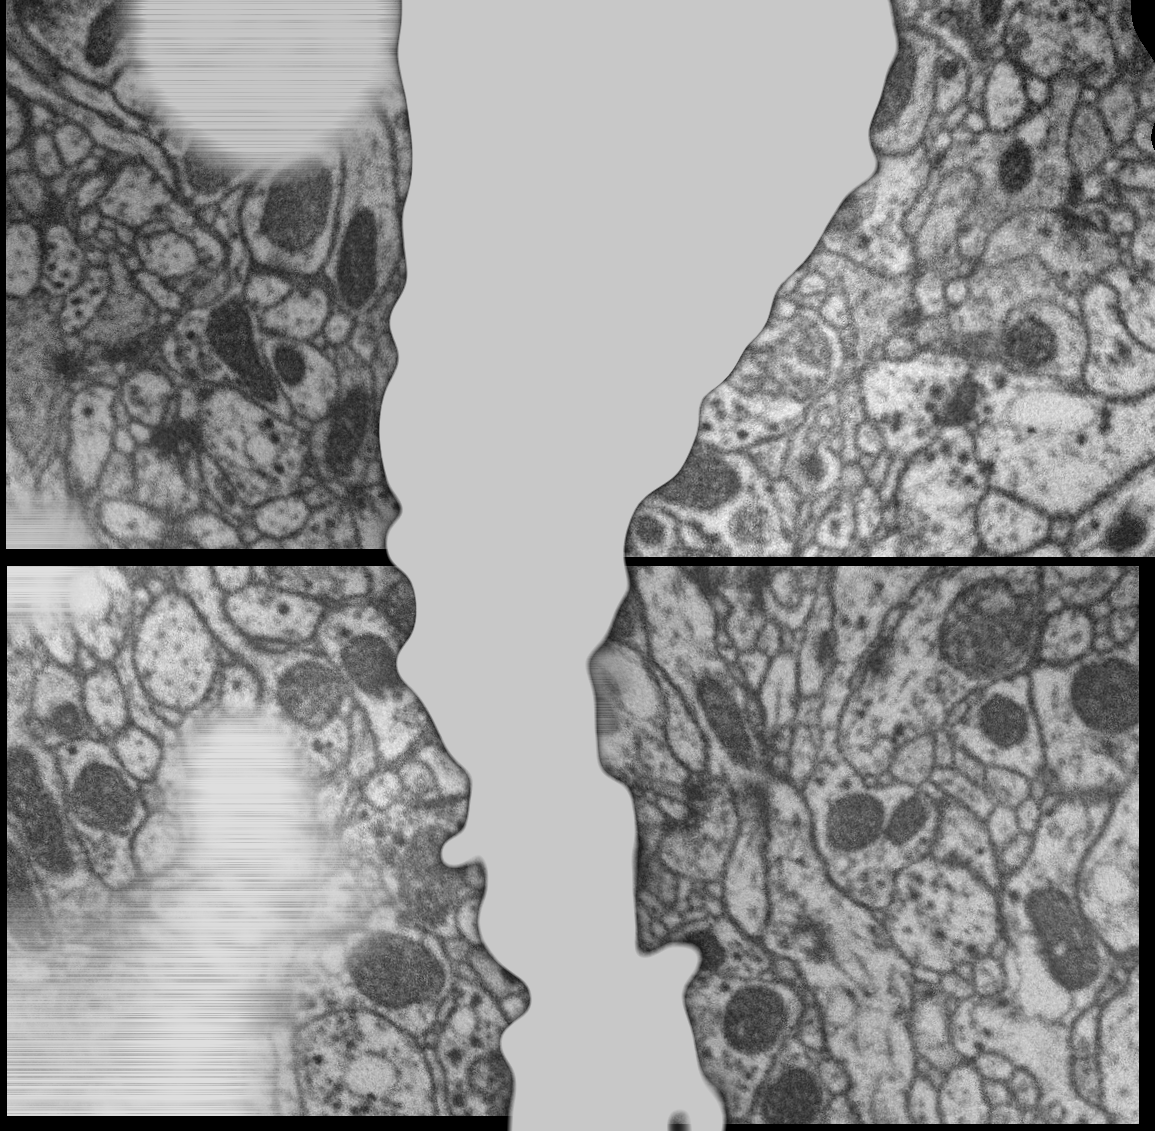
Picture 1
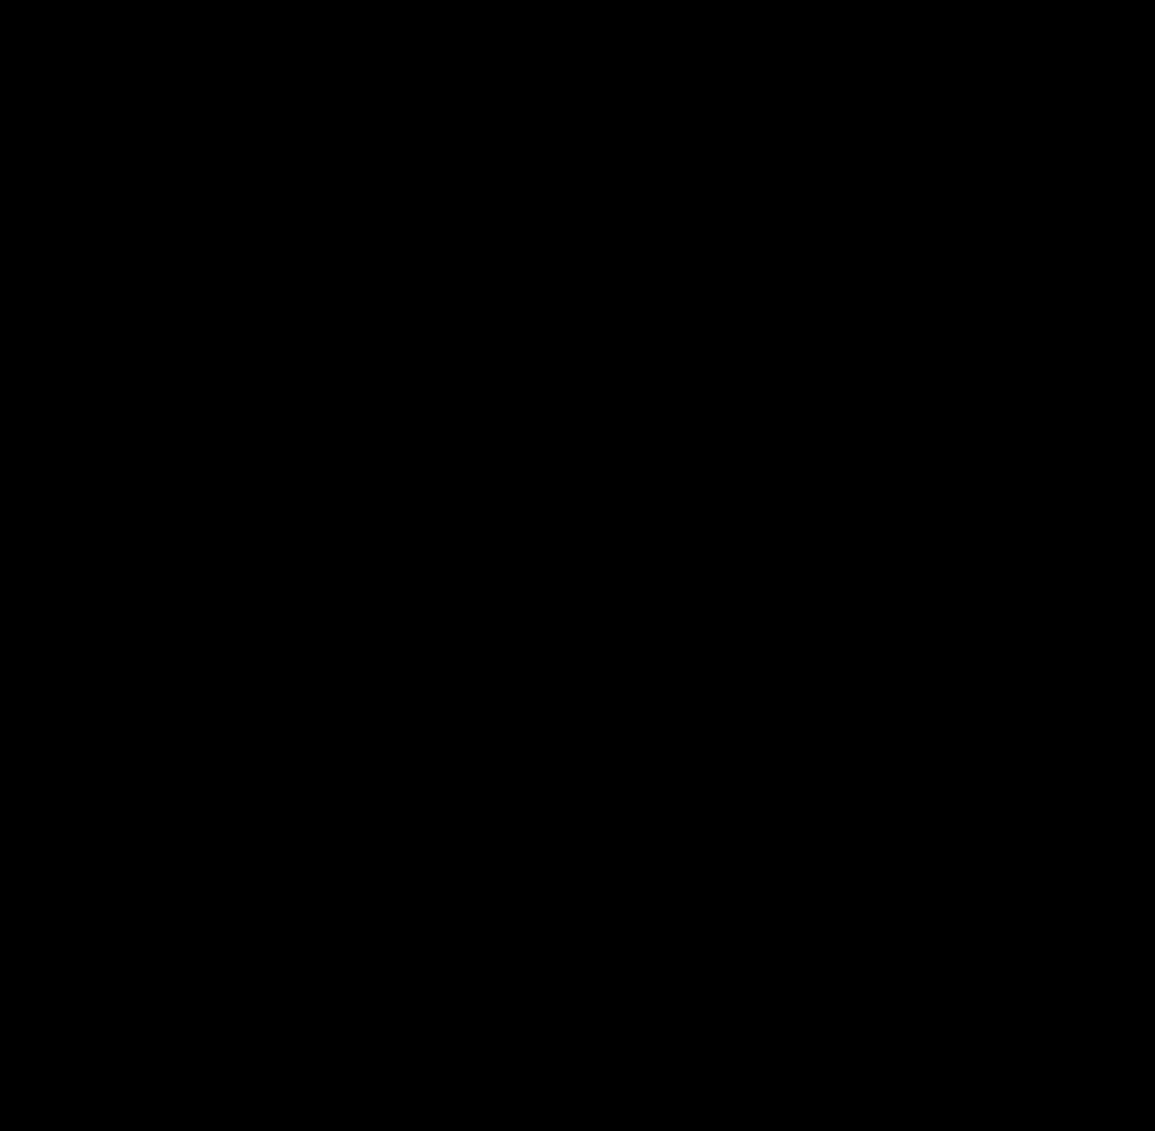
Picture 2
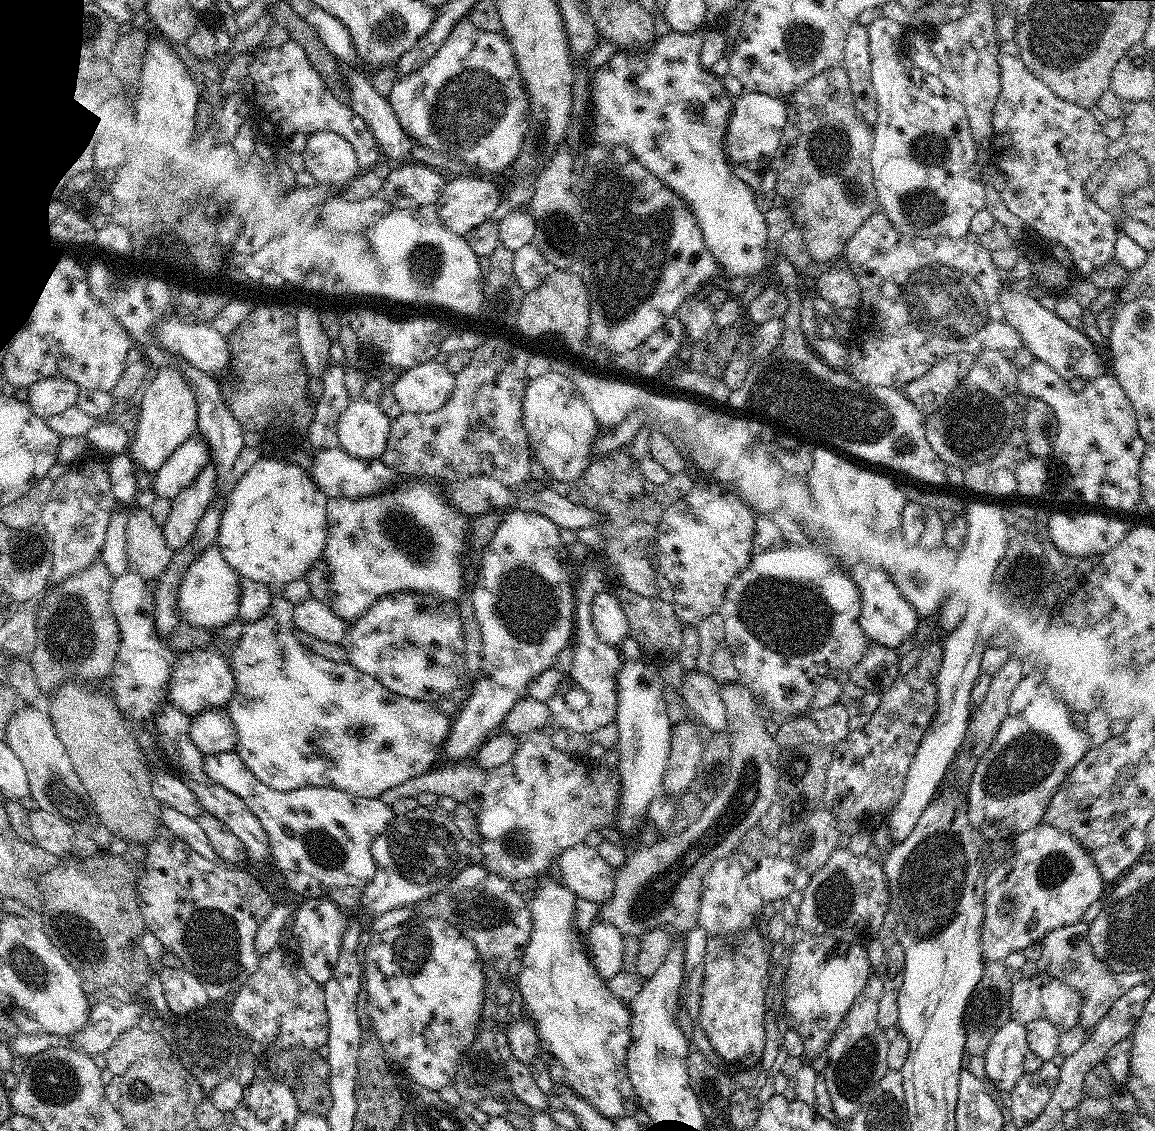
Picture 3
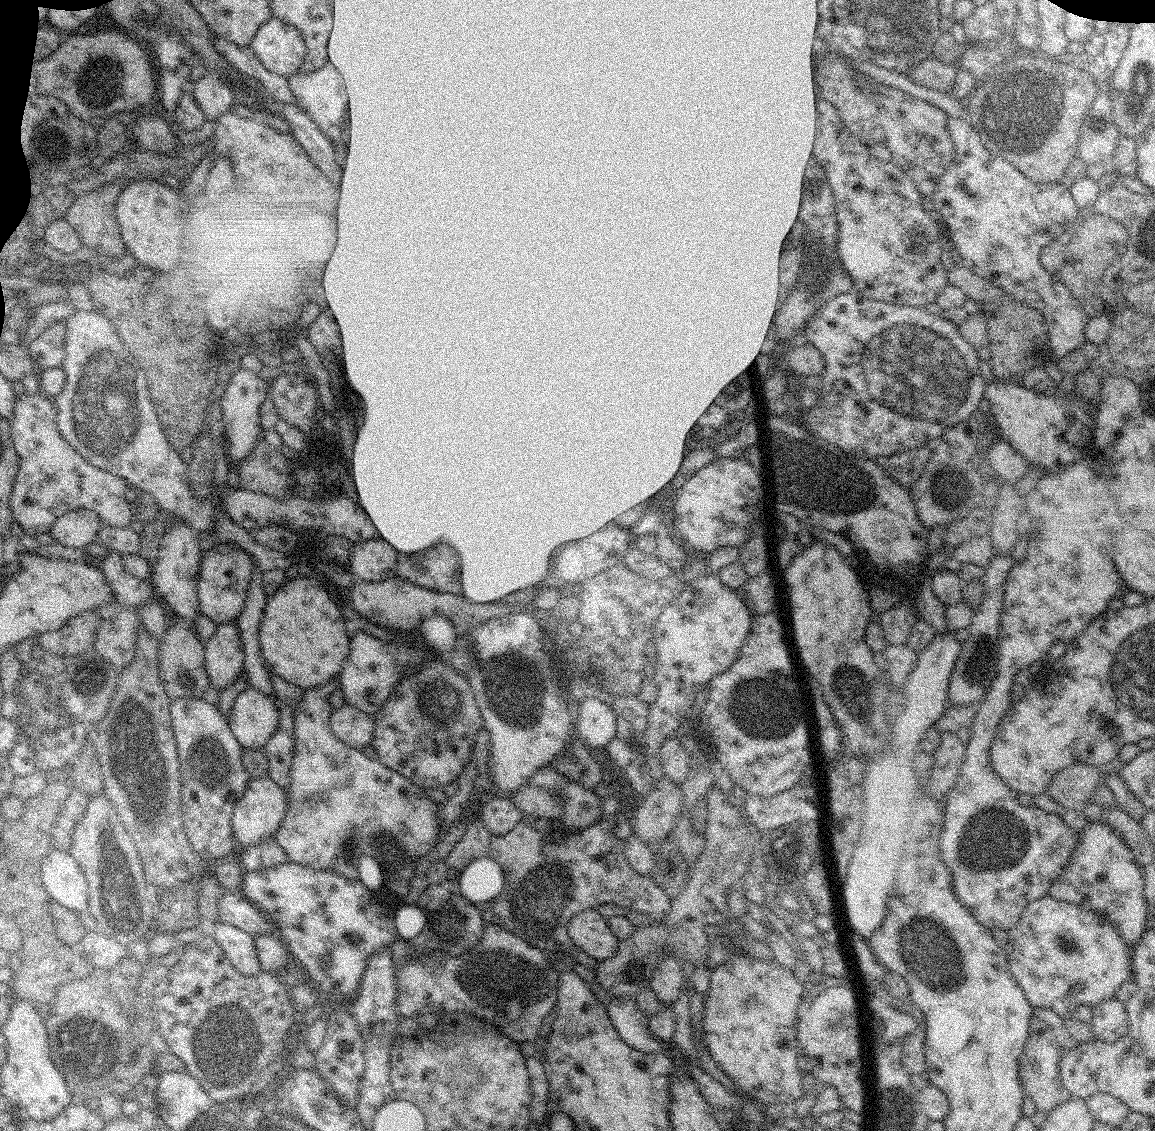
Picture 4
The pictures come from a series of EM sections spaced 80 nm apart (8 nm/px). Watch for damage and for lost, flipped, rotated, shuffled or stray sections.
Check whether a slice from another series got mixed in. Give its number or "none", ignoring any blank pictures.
none

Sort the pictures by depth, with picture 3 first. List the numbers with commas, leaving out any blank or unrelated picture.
3, 4, 1

